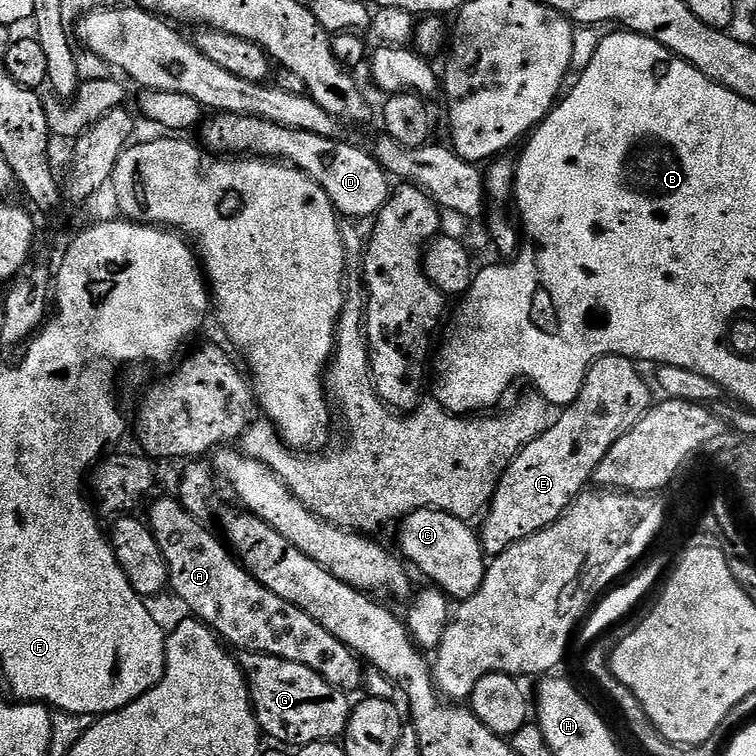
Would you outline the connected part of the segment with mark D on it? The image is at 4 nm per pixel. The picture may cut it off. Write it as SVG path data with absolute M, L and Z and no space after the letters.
M230 112L209 115L199 125L199 132L199 139L209 153L231 154L236 158L247 154L252 158L283 162L299 172L305 172L311 180L318 182L318 186L322 186L322 190L326 190L326 198L330 198L341 217L375 217L390 195L390 177L376 161L375 155L369 149L367 152L356 144L347 144L341 138L310 134L306 130L294 130L262 118Z

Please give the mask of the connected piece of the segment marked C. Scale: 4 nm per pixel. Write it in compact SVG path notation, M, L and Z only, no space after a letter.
M419 508L399 521L401 557L453 601L468 600L484 581L486 557L477 529L437 508Z

